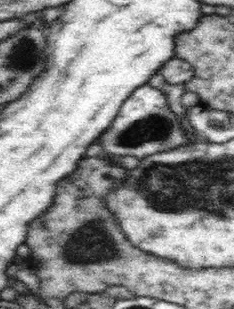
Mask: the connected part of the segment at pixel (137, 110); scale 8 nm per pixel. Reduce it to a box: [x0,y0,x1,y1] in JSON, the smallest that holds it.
[92,83,190,158]

